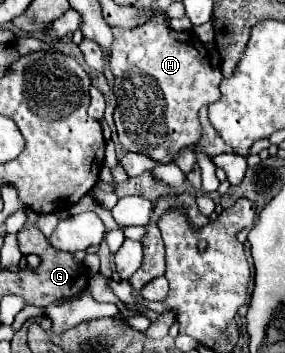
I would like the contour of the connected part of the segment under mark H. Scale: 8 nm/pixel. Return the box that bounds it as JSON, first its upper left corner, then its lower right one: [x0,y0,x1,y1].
[111,18,221,164]

